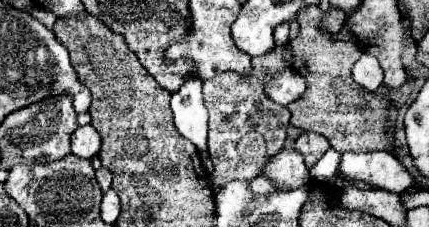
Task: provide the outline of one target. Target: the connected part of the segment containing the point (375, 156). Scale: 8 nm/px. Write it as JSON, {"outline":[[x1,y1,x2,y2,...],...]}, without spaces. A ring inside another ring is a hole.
{"outline":[[345,152,339,162,339,176,345,180,359,180,395,194,405,192,413,184,411,174,389,152]]}

